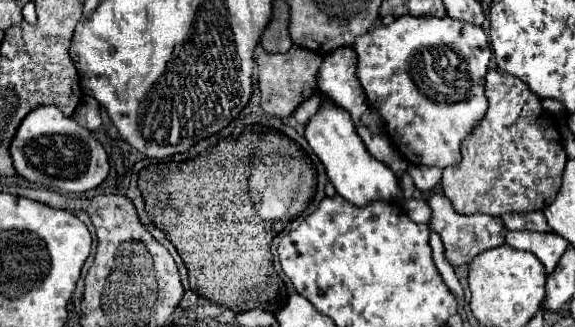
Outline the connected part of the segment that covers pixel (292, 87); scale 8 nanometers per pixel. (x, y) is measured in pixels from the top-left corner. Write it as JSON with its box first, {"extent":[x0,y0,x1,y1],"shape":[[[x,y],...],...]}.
{"extent":[255,46,323,118],"shape":[[[293,46],[289,48],[285,54],[267,54],[267,52],[259,52],[255,56],[255,64],[257,64],[257,72],[259,72],[259,90],[261,90],[261,106],[267,114],[271,116],[279,116],[279,118],[287,118],[289,114],[293,114],[293,110],[303,102],[309,100],[315,92],[317,92],[317,72],[321,68],[323,58],[317,52],[309,52],[305,48]]]}

